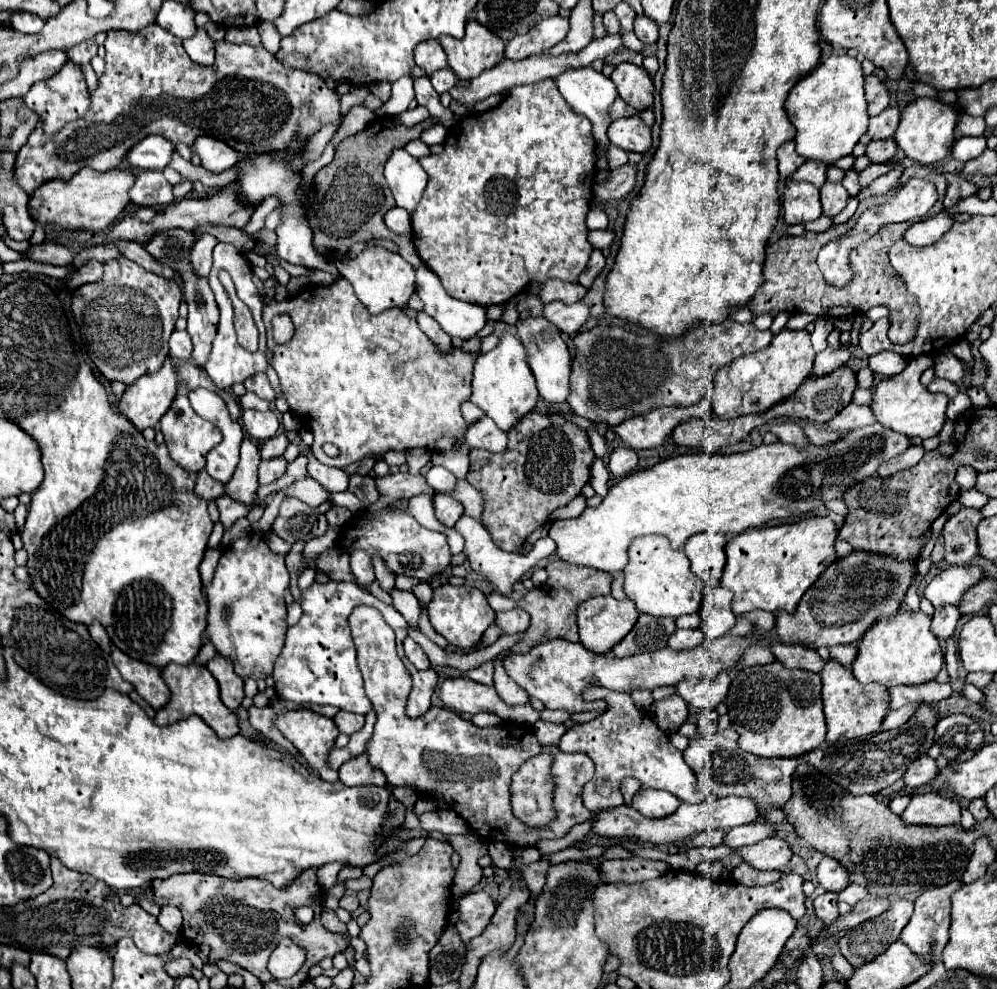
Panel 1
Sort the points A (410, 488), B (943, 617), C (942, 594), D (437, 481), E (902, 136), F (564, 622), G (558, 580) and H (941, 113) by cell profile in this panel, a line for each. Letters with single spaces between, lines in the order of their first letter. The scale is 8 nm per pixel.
A
B
C
D
E H
F G

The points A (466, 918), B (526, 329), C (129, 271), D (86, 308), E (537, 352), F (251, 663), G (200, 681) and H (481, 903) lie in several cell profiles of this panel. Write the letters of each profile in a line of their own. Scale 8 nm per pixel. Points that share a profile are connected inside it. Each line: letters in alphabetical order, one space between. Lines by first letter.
A H
B E
C D
F
G

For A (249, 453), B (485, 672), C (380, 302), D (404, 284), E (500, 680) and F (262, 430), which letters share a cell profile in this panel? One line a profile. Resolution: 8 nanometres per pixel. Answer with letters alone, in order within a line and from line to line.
A
B
C D
E
F

